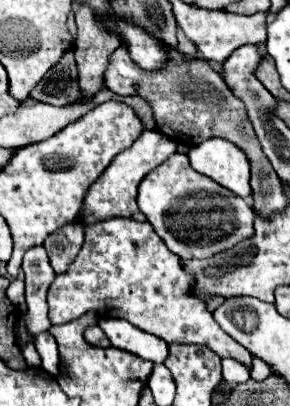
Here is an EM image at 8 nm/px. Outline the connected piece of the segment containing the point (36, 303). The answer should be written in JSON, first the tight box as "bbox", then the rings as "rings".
{"bbox":[23,246,55,338],"rings":[[[43,246],[31,248],[23,258],[25,272],[25,300],[27,300],[27,316],[25,324],[29,334],[35,338],[37,334],[49,330],[51,322],[47,318],[47,290],[55,278],[53,268],[49,268],[49,258]]]}

